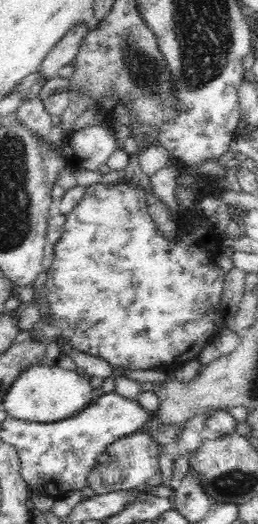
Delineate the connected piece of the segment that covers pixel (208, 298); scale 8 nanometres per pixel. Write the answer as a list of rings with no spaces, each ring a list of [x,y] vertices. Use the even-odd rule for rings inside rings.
[[[129,181],[117,182],[117,184],[103,184],[94,182],[86,187],[85,194],[78,204],[68,215],[64,224],[61,238],[54,246],[53,260],[50,269],[46,274],[47,300],[49,300],[50,319],[45,323],[41,318],[36,324],[36,331],[27,334],[25,338],[35,339],[35,341],[47,340],[56,341],[57,338],[66,340],[71,347],[79,352],[97,356],[107,360],[113,367],[121,366],[126,370],[148,370],[159,368],[159,366],[181,366],[188,361],[197,360],[199,353],[211,344],[215,336],[221,335],[221,330],[225,328],[227,318],[225,310],[220,307],[219,301],[223,290],[223,276],[226,274],[217,266],[217,256],[221,251],[220,236],[217,234],[211,223],[206,223],[206,227],[201,227],[199,218],[203,214],[195,209],[187,209],[181,218],[181,225],[178,226],[177,233],[173,240],[159,234],[157,226],[154,225],[151,213],[148,212],[146,195],[143,189],[137,187]]]

